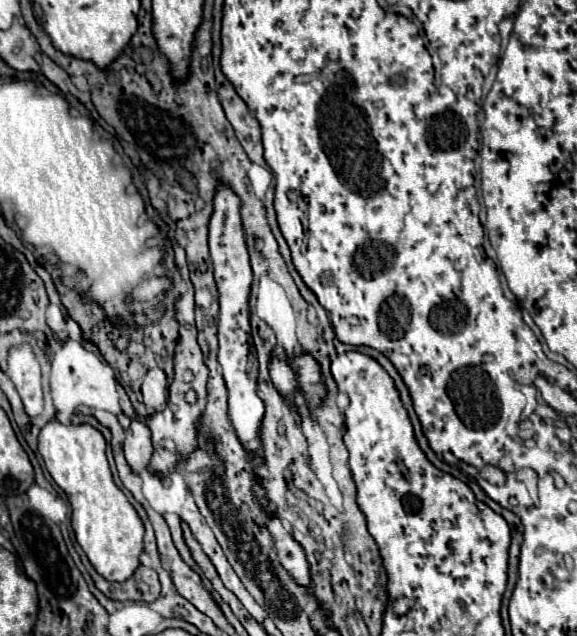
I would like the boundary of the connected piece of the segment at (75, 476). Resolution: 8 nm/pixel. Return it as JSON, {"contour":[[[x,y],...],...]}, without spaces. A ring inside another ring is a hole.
{"contour":[[[53,419],[39,433],[39,453],[45,467],[53,481],[67,493],[73,507],[71,525],[77,543],[83,547],[97,573],[107,581],[125,581],[139,567],[145,529],[135,507],[113,481],[105,447],[105,437],[89,423],[63,425]]]}

